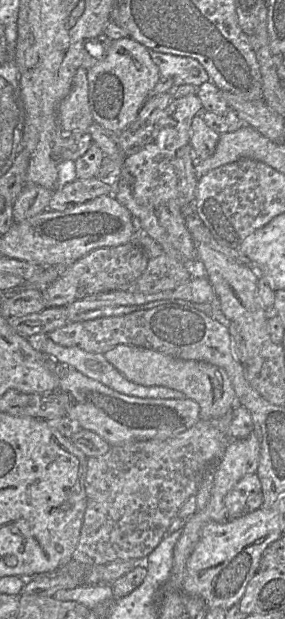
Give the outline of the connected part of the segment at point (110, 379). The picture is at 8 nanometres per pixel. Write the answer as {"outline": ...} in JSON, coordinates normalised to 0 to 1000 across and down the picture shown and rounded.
{"outline":[[[126,540],[95,546],[105,557],[179,575],[214,590],[239,590],[309,611],[337,614],[361,622],[439,638],[488,643],[551,643],[551,645],[653,645],[656,641],[632,632],[572,624],[505,624],[460,617],[442,612],[389,586],[382,586],[361,572],[316,570],[270,561],[228,561],[186,553],[165,540]]]}

